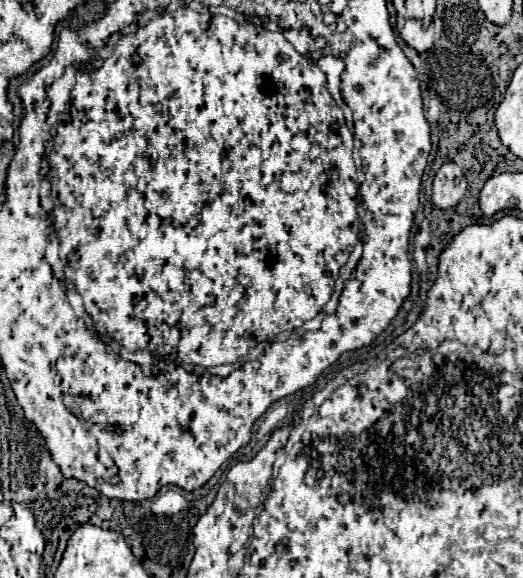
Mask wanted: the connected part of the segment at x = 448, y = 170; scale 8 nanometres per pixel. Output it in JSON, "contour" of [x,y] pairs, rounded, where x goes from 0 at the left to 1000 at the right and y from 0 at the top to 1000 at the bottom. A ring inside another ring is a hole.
{"contour":[[[855,280],[843,287],[828,311],[828,353],[843,363],[859,363],[881,349],[893,332],[893,311],[885,291],[870,280]]]}

